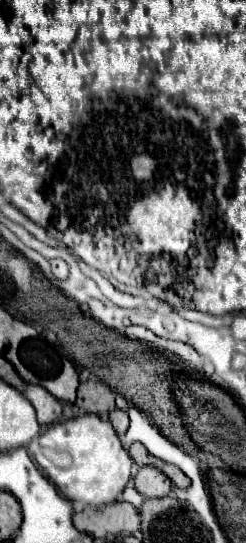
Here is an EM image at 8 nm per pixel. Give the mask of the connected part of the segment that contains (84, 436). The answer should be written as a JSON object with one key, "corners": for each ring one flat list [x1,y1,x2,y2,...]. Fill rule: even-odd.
{"corners":[[81,414,49,426,39,436,39,446,41,450,33,456,37,466,67,500,79,500,91,506,111,504,119,498,131,476,133,460,129,452,123,448,111,422,95,414]]}

